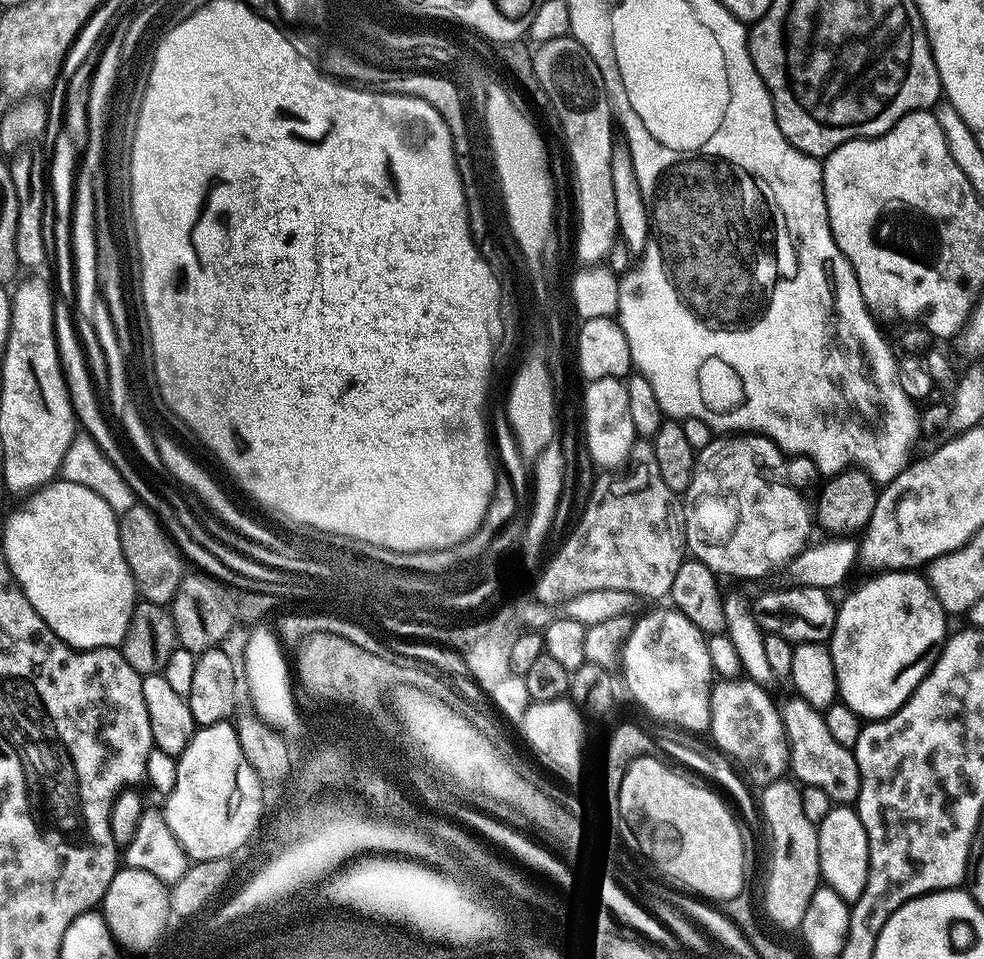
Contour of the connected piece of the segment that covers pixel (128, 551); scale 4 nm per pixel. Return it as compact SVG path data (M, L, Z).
M138 502L130 506L130 510L119 513L122 554L126 558L126 566L130 566L137 593L145 600L168 606L186 574L186 560L175 540L168 535L162 520L144 504L147 503Z

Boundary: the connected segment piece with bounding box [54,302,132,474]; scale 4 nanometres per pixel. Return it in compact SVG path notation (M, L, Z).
M60 302L56 304L54 310L54 322L56 323L56 345L60 351L60 365L64 367L64 380L68 384L68 397L72 403L72 409L76 415L79 427L90 437L94 438L94 442L98 442L105 454L110 458L110 462L116 464L116 468L125 474L131 473L132 464L128 460L124 460L124 456L120 453L120 448L116 445L116 440L112 437L112 432L108 429L108 424L104 421L104 412L100 409L100 400L96 397L98 388L93 381L91 370L88 368L88 360L85 356L84 345L82 345L77 335L77 321L74 319L74 312L71 307Z

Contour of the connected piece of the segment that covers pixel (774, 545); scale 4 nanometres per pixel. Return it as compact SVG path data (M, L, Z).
M720 434L712 439L705 449L697 451L696 465L694 466L694 478L690 478L690 486L684 500L684 517L686 518L686 548L693 557L705 563L715 574L724 576L737 576L740 580L760 580L779 568L787 569L792 559L802 554L813 539L812 526L814 528L814 508L811 503L804 501L805 493L794 487L788 481L788 460L780 453L781 445L769 436L759 434Z

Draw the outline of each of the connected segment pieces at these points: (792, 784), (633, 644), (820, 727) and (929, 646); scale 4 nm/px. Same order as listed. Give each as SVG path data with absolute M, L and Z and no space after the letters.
M795 779L772 780L763 785L761 792L764 793L758 796L758 808L772 834L772 869L764 888L764 912L778 927L796 930L810 906L810 898L822 884L818 825L806 818L803 791Z
M675 607L648 612L632 625L620 651L619 671L624 671L628 692L664 724L677 724L688 732L709 731L712 722L710 698L714 683L708 642L703 632Z
M793 698L782 704L780 716L788 735L790 772L801 785L818 786L840 806L848 806L860 793L860 771L853 749L842 746L826 726L823 715L807 701Z
M884 570L873 576L876 576L873 580L866 581L844 601L839 601L830 641L839 699L868 722L897 712L911 698L939 658L941 645L950 632L949 617L940 605L940 599L919 571Z

